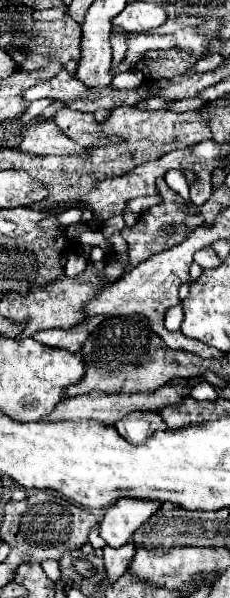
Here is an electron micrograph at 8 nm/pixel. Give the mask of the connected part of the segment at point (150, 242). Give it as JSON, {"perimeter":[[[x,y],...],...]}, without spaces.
{"perimeter":[[[171,195],[163,197],[163,203],[145,211],[135,227],[125,227],[121,235],[129,245],[129,269],[137,263],[143,263],[149,255],[181,243],[189,229],[175,229],[173,235],[167,233],[167,227],[177,227],[177,221],[183,221],[183,209],[177,209],[177,197]]]}

